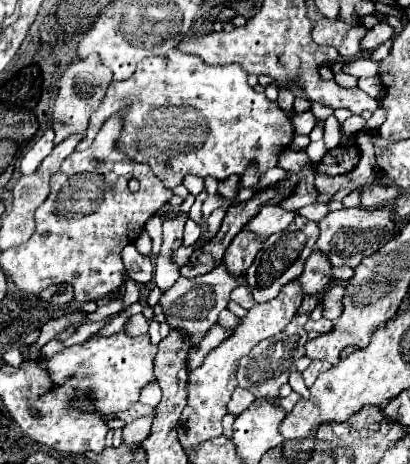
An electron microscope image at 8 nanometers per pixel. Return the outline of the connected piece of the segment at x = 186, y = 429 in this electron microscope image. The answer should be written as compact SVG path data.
M295 278L281 288L277 298L263 304L257 302L253 308L249 308L247 314L241 318L241 322L233 328L233 334L225 338L217 348L213 348L205 356L203 364L189 374L189 382L187 382L189 398L187 398L187 406L183 408L183 416L179 420L179 430L177 430L179 442L185 448L193 448L205 440L221 436L221 430L223 430L221 420L227 414L227 402L231 400L231 394L237 388L235 372L237 372L239 360L245 354L249 354L255 348L255 344L259 344L261 340L279 334L297 316L301 302L303 302L303 288L299 284L299 278Z

